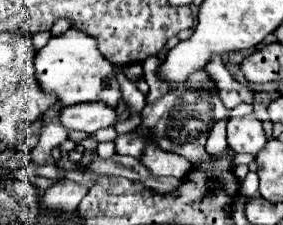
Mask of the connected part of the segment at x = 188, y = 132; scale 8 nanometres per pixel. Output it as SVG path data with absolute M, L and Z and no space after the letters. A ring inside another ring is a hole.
M149 56L143 62L143 78L149 84L147 104L143 108L143 124L139 128L153 130L153 140L169 152L177 152L185 156L191 164L199 164L207 160L205 142L215 122L223 120L227 116L227 108L223 108L223 102L219 98L219 88L211 80L211 76L205 70L193 72L185 82L173 84L163 82L159 78L159 66L163 58L161 56ZM193 110L193 112L191 112Z

